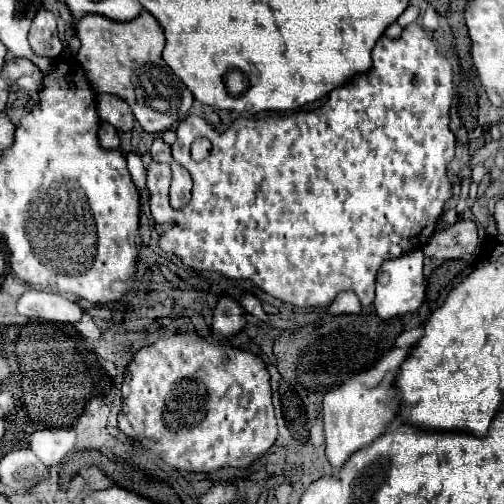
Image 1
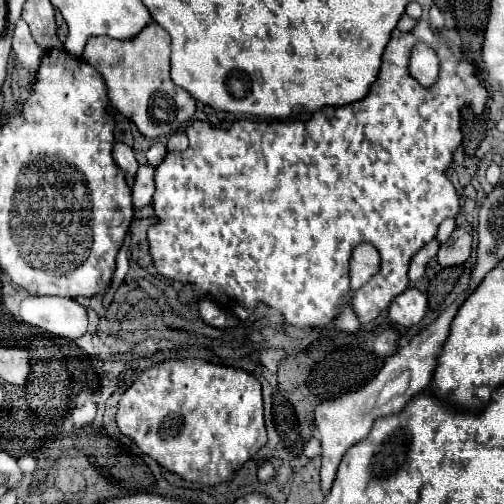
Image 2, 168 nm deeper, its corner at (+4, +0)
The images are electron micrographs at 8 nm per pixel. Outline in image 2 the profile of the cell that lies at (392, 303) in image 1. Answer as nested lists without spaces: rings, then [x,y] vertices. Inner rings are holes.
[[[409,288],[397,296],[389,306],[389,318],[405,328],[411,328],[423,320],[427,312],[427,298],[417,290]]]

